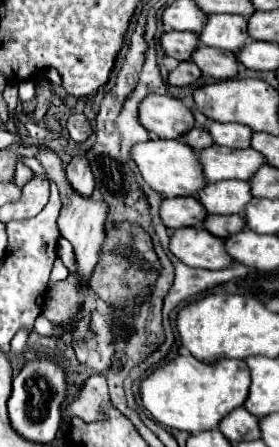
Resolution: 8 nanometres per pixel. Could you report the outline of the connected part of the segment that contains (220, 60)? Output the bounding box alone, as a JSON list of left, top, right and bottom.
[193,45,239,79]

